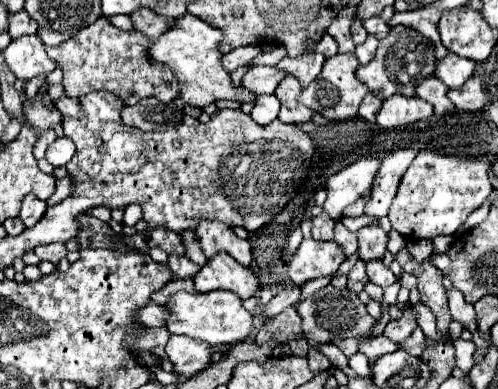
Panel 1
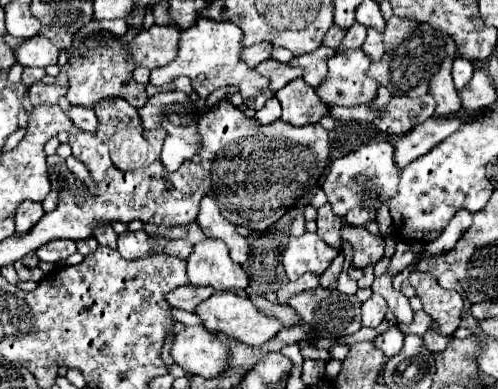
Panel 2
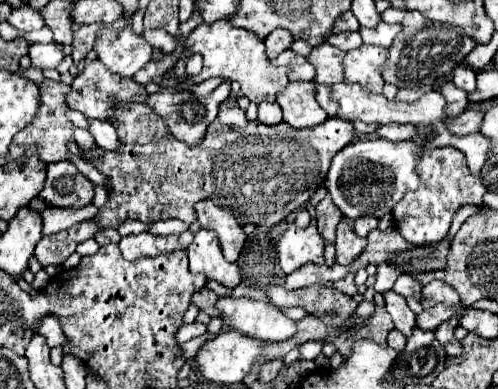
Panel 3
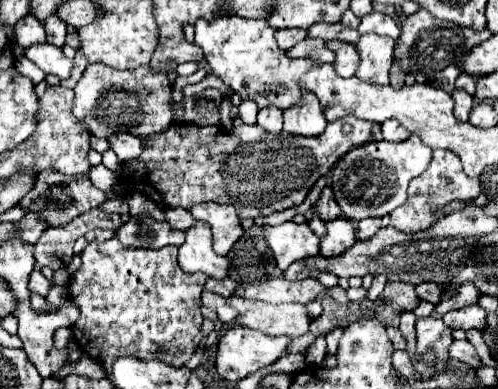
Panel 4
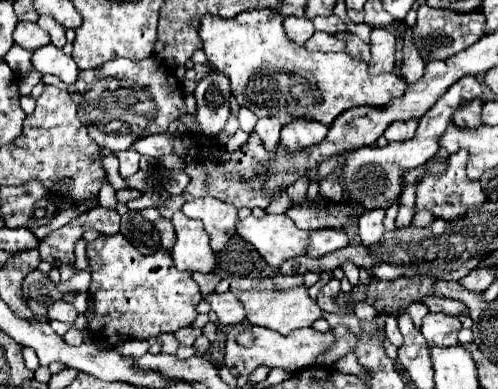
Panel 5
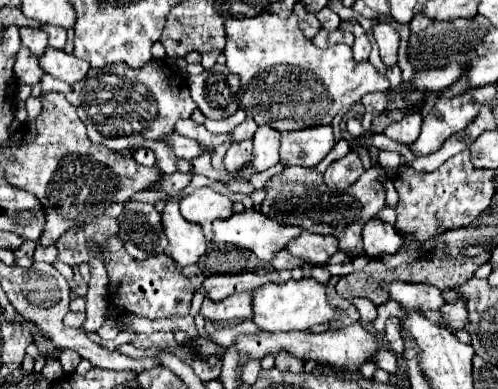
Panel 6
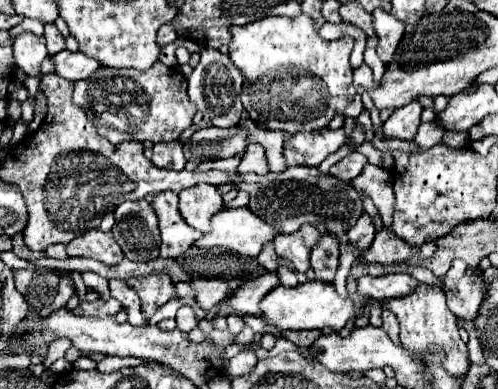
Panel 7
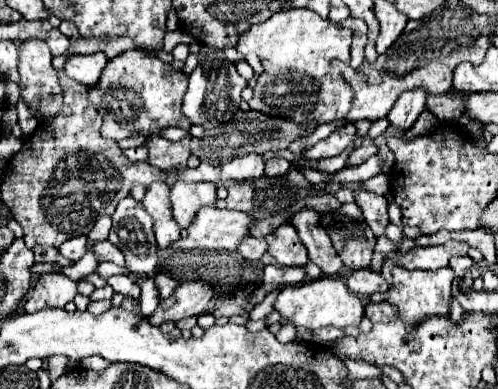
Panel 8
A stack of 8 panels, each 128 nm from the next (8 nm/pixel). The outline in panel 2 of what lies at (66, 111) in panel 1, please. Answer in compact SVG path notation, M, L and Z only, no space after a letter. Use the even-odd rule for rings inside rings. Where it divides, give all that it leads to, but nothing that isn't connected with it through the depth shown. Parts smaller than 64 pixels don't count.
M72 106L68 112L68 118L74 122L76 128L80 128L84 132L96 132L96 128L98 128L98 118L90 108Z

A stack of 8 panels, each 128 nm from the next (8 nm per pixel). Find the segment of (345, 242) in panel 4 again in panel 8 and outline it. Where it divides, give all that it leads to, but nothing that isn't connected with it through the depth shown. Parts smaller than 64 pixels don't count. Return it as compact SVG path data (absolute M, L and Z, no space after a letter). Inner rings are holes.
M282 224L274 232L270 232L266 236L266 242L268 242L268 254L272 254L278 264L306 266L308 262L306 248L300 242L292 224Z

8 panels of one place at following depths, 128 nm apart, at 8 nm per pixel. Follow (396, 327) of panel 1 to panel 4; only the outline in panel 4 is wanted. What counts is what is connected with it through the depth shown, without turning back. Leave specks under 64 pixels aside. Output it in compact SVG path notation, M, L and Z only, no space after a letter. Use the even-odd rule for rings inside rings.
M460 284L460 288L446 288L444 290L444 300L440 300L440 304L434 310L436 318L442 318L444 312L454 310L454 308L462 308L468 304L476 304L478 302L478 292L476 286L472 284Z

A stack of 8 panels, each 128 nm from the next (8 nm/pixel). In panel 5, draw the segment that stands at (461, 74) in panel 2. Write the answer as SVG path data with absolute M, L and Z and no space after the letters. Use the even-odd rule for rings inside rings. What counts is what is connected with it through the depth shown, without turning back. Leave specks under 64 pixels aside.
M474 76L460 78L456 84L452 84L448 88L448 92L444 96L440 96L440 100L434 104L434 108L428 110L420 118L420 126L418 126L416 136L412 140L390 142L384 148L368 146L368 148L358 148L358 150L350 152L346 156L344 166L342 166L342 182L346 188L344 198L358 202L366 210L370 210L370 208L384 208L386 210L402 194L402 180L400 180L402 172L406 168L416 168L416 166L426 164L438 152L440 136L452 124L452 116L460 108L460 104L474 100L474 98L480 98L480 96L482 96L482 84L478 78L474 78Z

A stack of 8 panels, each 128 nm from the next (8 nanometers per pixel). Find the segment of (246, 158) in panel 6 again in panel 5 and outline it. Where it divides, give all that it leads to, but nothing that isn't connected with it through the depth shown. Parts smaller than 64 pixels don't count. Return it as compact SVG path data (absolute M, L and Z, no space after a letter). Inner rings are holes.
M238 130L234 136L228 136L226 138L226 150L228 152L236 152L236 150L240 150L244 144L248 142L248 134L246 132L242 132L242 130Z

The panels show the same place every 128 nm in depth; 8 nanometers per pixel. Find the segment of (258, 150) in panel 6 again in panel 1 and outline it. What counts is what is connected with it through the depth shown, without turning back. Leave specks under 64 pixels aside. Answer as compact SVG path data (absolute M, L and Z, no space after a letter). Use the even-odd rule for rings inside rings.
M260 94L256 98L256 104L254 104L254 110L252 110L252 118L256 124L270 124L272 120L278 118L278 112L280 112L280 102L276 96L266 96L266 94Z

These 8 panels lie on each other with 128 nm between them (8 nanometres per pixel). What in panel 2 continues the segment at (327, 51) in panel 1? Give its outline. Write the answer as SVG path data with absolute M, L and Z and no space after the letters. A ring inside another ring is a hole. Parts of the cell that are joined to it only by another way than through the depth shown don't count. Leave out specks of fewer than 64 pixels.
M332 24L332 28L326 32L326 36L324 36L324 44L326 46L332 46L332 48L338 48L338 44L340 44L340 40L342 40L342 36L344 36L344 32L346 32L346 28L340 28L340 26L336 26L336 24Z

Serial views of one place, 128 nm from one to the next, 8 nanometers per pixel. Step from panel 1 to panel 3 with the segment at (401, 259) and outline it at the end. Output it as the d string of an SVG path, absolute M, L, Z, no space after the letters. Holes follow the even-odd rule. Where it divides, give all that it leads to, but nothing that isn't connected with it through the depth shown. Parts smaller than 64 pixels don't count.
M432 280L430 284L426 284L422 288L422 292L424 292L424 300L422 300L424 308L432 308L438 302L442 302L442 304L456 304L460 300L458 294L452 292L452 288L446 282L442 282L442 280Z

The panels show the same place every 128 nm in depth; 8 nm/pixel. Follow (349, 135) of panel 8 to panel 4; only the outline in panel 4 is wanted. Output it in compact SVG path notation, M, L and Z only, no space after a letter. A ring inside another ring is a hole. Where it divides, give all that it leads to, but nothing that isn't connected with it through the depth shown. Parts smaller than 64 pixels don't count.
M304 92L302 100L284 110L284 132L298 136L320 136L326 128L320 102L312 92Z

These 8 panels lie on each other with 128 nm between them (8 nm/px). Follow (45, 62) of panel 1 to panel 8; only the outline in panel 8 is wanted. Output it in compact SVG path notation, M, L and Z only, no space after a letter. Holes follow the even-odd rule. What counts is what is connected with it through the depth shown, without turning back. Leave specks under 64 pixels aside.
M96 52L90 56L68 56L64 72L72 78L82 82L84 86L96 86L100 82L102 70L106 68L108 58L104 52Z

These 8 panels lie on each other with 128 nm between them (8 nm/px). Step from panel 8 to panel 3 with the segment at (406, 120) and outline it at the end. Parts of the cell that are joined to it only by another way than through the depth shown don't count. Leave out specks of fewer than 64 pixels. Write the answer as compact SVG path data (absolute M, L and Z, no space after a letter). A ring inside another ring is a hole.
M384 124L378 128L378 136L382 136L384 140L390 140L390 142L410 140L414 134L416 134L416 128L404 126L404 124Z

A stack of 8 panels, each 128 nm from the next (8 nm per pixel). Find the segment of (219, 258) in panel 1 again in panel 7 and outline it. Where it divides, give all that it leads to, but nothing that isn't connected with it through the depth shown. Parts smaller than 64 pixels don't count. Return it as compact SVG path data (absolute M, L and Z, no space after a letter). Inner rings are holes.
M160 192L152 200L152 208L158 216L158 226L160 226L160 236L162 236L162 246L160 246L162 258L182 256L192 246L192 242L202 236L200 232L184 224L178 212L176 200L178 196L174 192Z

